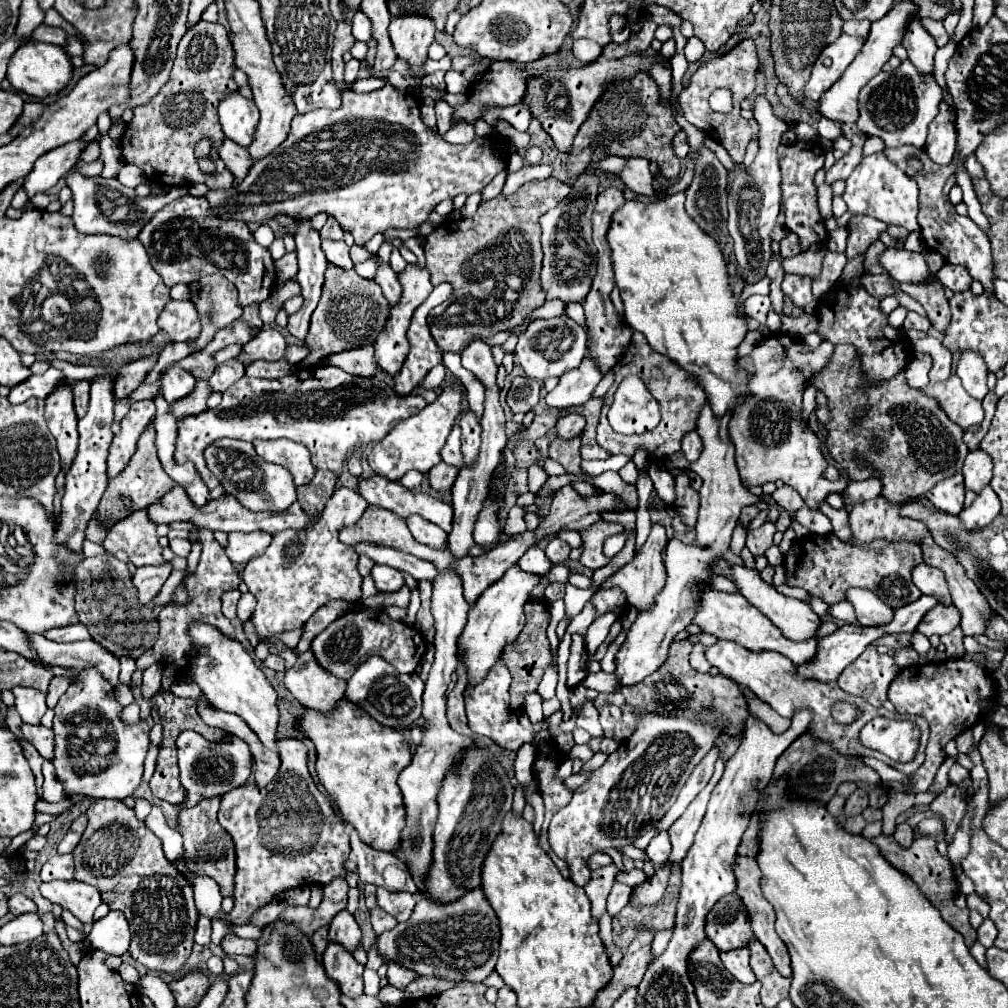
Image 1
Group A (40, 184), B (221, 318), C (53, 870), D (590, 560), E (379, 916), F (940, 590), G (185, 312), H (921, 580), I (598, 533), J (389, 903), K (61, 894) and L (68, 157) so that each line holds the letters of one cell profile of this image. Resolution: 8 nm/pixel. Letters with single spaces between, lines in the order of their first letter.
A L
B
C
D I
E
F H
G
J
K

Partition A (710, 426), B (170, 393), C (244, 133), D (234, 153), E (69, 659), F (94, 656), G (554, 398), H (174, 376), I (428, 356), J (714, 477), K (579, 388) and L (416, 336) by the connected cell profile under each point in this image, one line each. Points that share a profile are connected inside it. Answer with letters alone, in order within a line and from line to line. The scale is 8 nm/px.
A J
B H
C
D
E F
G K
I L

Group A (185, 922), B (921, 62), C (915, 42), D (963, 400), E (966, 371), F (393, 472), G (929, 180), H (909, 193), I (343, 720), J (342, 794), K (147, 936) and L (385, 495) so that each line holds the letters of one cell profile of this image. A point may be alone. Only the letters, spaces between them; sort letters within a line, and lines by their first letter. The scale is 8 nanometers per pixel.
A K
B C
D
E
F
G
H
I J
L

